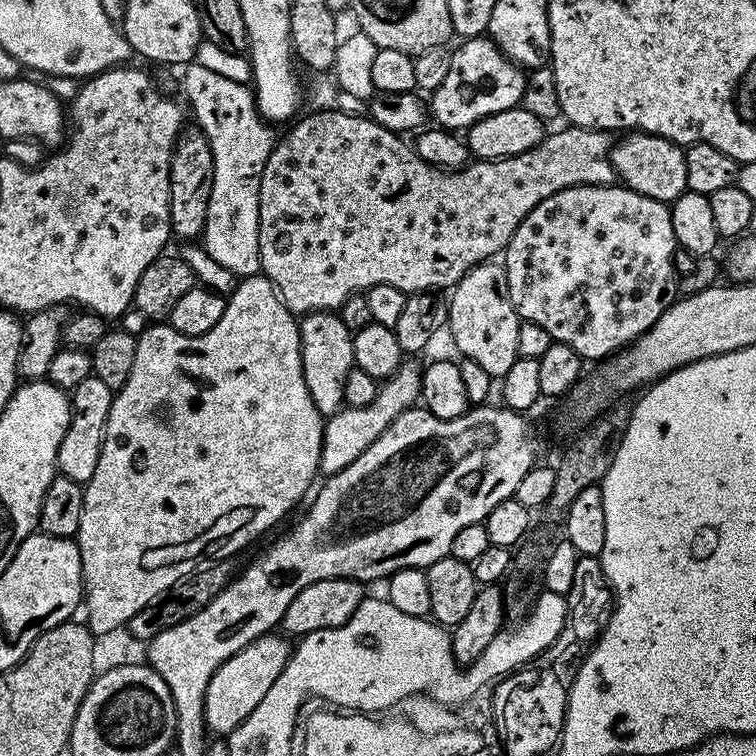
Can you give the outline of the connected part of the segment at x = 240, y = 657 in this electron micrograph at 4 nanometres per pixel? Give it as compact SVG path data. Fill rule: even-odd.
M265 634L254 638L238 654L226 658L222 666L210 678L210 686L206 686L204 695L204 722L209 733L217 737L227 737L229 732L233 732L250 714L254 714L254 706L266 698L266 693L270 686L286 670L286 662L290 655L290 644L283 635Z

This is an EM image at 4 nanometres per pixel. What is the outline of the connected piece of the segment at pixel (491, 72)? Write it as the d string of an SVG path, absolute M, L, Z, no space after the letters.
M487 35L474 36L463 41L459 49L453 51L450 58L450 71L446 74L442 86L430 93L430 116L439 127L449 130L467 130L490 114L498 114L502 110L510 110L519 105L526 79L525 69L519 68L512 60L508 60L498 45Z

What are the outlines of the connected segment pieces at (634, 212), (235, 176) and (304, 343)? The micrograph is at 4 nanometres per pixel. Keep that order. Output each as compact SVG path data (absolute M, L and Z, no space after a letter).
M599 184L598 186L574 186L566 190L558 190L558 194L550 194L550 198L542 198L526 218L522 218L522 226L514 230L514 238L510 238L508 247L502 253L502 263L506 274L506 286L508 287L508 300L514 306L521 320L534 322L550 334L550 338L557 344L570 346L580 355L585 362L603 362L613 354L628 347L632 341L637 340L677 299L678 289L676 286L676 271L674 270L674 254L678 251L678 245L674 238L674 222L672 221L671 207L665 201L646 198L634 190L623 186L609 186Z
M195 62L191 64L183 65L182 72L184 72L184 77L181 78L180 84L182 87L184 87L185 97L183 96L183 99L186 101L186 104L187 104L186 99L188 99L189 105L187 104L187 107L190 109L190 112L191 112L190 107L192 107L192 112L194 115L196 115L197 122L200 123L200 124L197 124L199 131L203 132L206 139L210 142L210 150L214 154L214 186L210 190L210 202L208 203L208 209L206 210L206 226L204 227L202 243L204 243L205 250L208 251L209 258L212 259L213 262L216 263L218 267L225 268L225 270L228 272L233 272L233 274L236 275L236 278L243 278L245 276L257 275L257 273L260 272L260 255L258 254L258 214L260 213L260 179L262 178L262 170L266 166L266 158L270 158L270 154L272 153L272 145L274 143L274 135L272 136L271 130L268 129L268 128L271 128L269 121L265 120L264 117L260 115L260 111L256 109L256 94L255 94L255 91L253 91L251 87L249 87L248 84L243 84L242 82L233 82L231 78L225 78L225 76L219 75L217 72L211 71L206 66L202 66L201 64L197 64Z
M335 311L309 312L301 315L298 320L300 326L300 353L302 354L302 374L306 378L306 390L310 390L310 398L314 406L320 411L321 416L327 418L339 412L344 404L344 391L346 378L350 370L356 367L354 358L353 333L346 330L346 322Z

